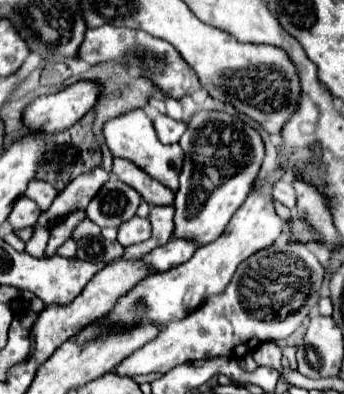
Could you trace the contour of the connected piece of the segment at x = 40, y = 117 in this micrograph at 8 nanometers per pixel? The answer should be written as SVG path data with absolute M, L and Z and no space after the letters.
M76 82L60 92L46 94L36 98L26 110L24 110L24 124L32 130L42 132L60 132L76 124L92 106L96 104L100 96L100 88L96 88L96 82Z

